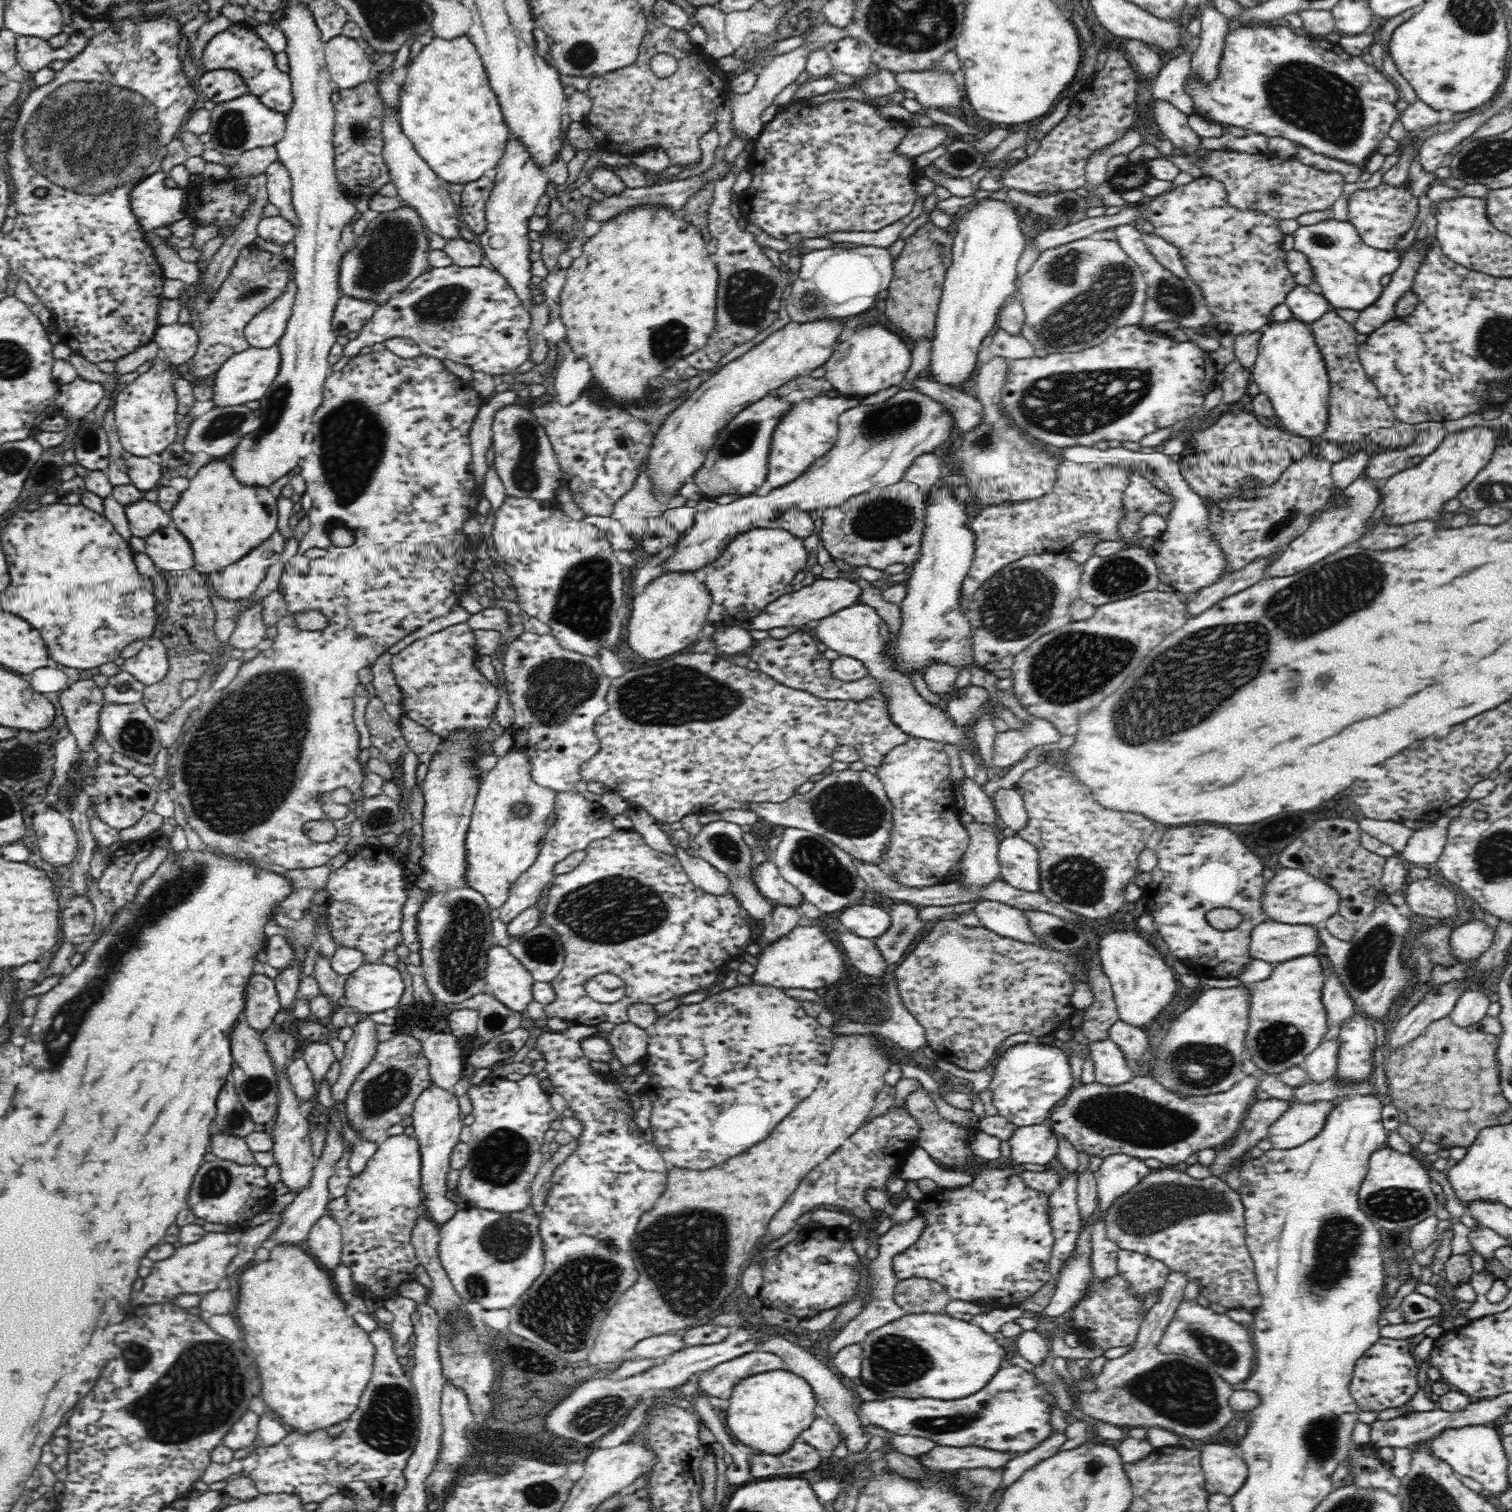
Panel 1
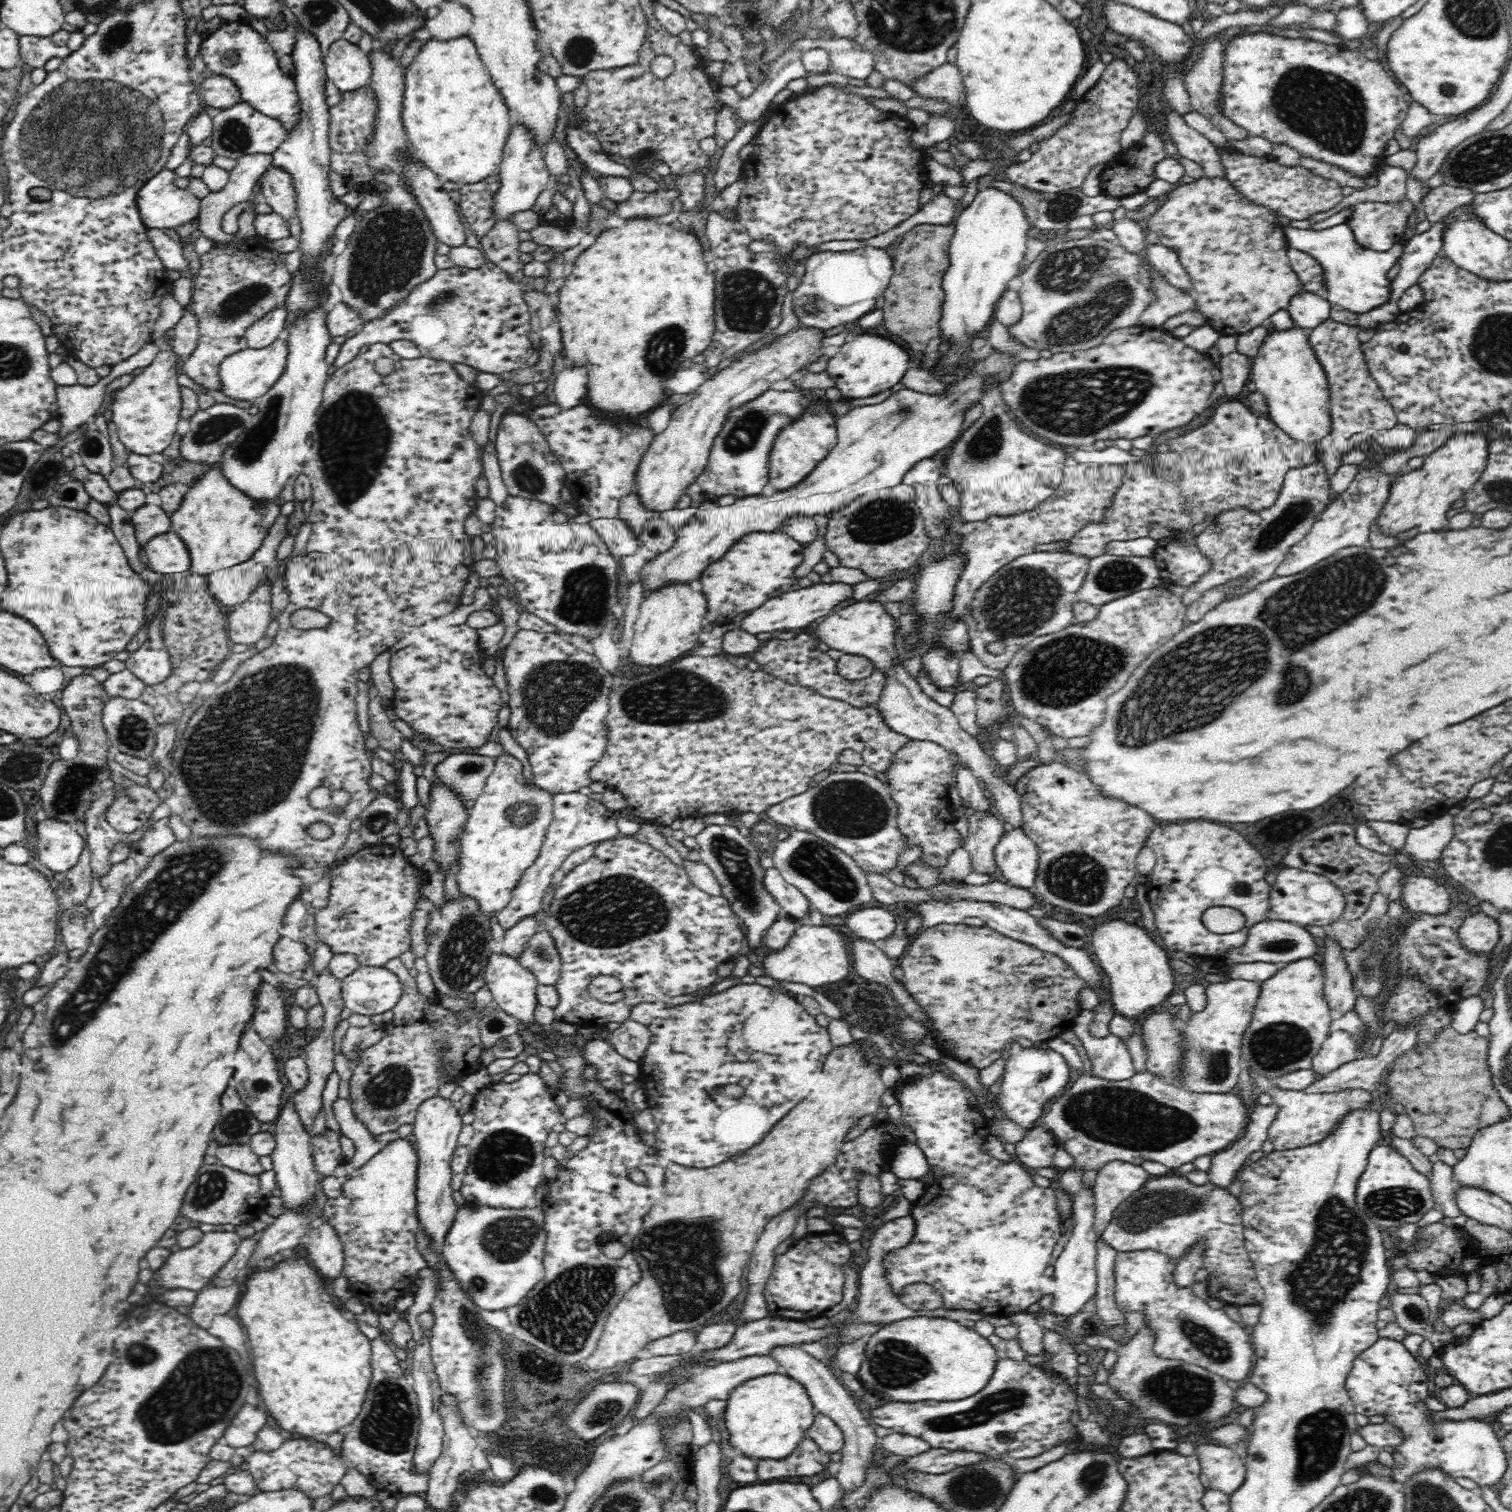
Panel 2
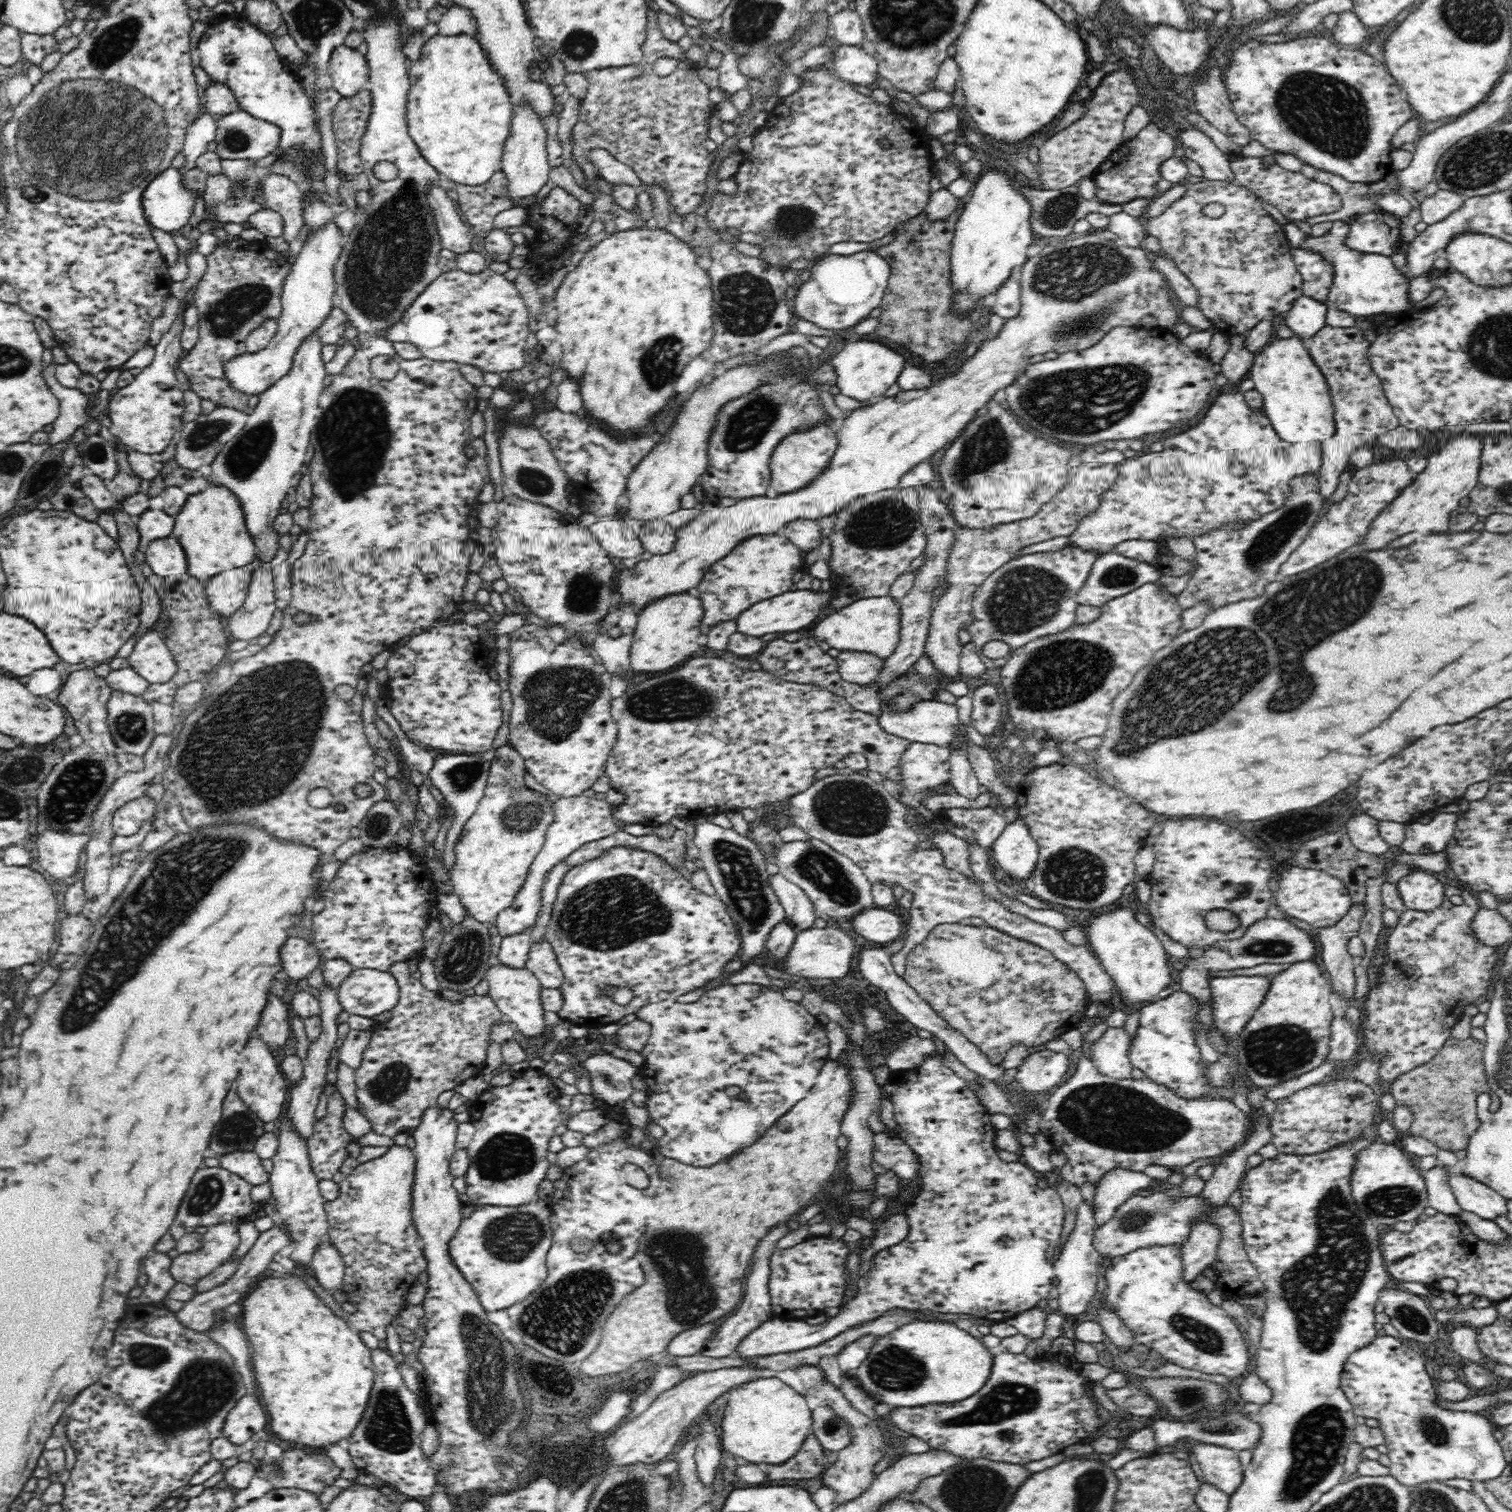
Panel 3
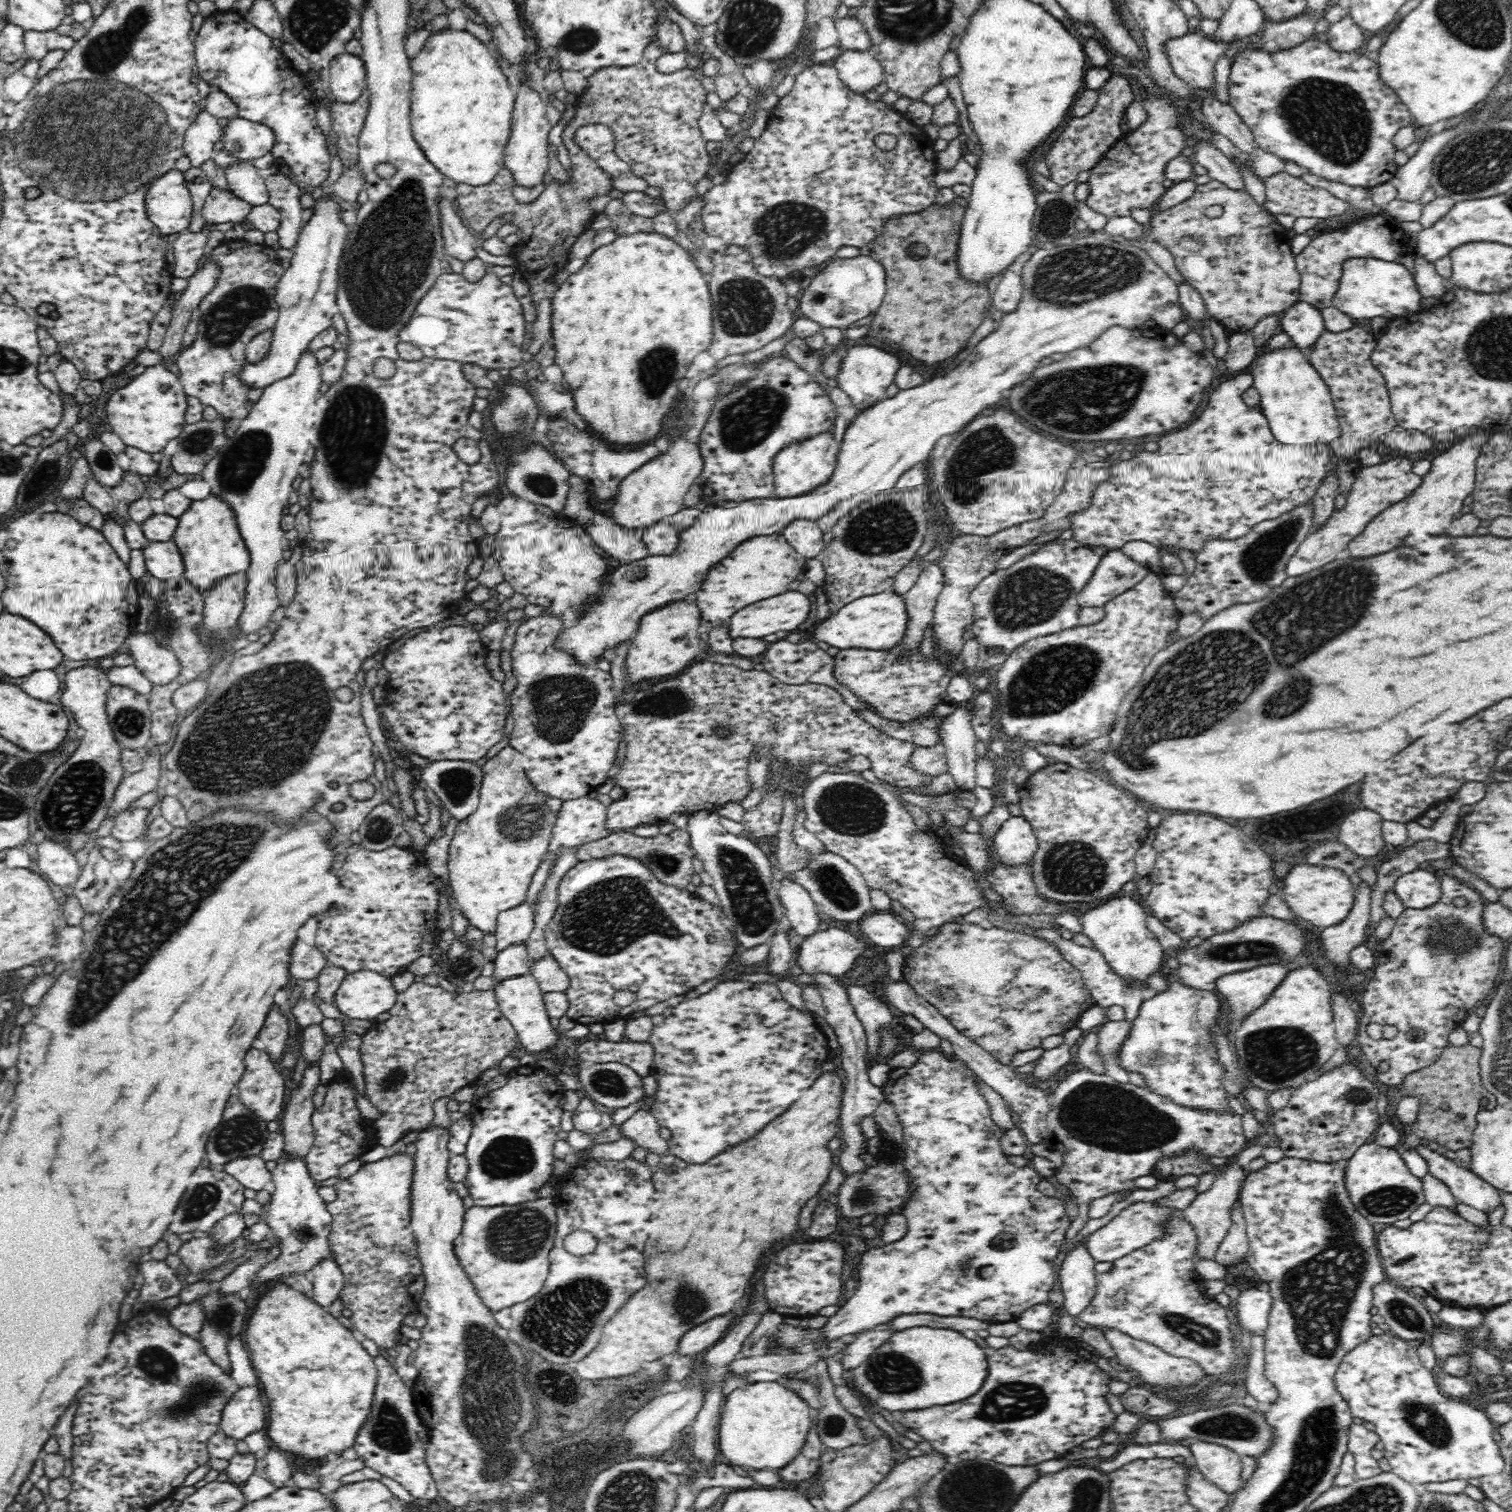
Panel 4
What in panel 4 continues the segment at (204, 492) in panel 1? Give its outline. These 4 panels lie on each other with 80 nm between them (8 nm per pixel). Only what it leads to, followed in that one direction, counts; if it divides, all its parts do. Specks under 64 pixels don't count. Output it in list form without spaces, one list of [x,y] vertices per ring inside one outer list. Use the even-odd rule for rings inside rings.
[[[208,494],[202,500],[192,500],[188,510],[184,510],[177,519],[178,526],[172,539],[184,561],[183,575],[202,593],[220,578],[249,567],[251,558],[248,547],[241,537],[236,515],[225,500],[215,494]]]

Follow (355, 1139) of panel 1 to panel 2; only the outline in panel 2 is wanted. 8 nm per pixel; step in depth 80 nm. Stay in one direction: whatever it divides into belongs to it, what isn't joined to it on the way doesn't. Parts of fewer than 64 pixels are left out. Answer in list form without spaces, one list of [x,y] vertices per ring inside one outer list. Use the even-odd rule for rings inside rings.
[[[338,1097],[332,1103],[332,1110],[344,1136],[350,1138],[355,1146],[354,1155],[347,1161],[348,1169],[358,1170],[376,1156],[385,1143],[372,1137],[368,1127],[358,1121],[348,1099]]]

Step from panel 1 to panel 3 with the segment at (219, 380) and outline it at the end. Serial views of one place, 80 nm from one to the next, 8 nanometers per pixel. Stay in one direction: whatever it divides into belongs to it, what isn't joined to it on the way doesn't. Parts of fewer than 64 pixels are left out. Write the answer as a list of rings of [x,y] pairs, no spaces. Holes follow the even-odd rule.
[[[328,224],[326,228],[310,234],[301,251],[296,254],[295,261],[290,264],[291,270],[288,280],[283,284],[281,296],[282,312],[278,321],[278,334],[270,340],[269,346],[264,350],[236,355],[228,362],[224,362],[224,377],[228,379],[234,391],[248,396],[262,394],[277,380],[288,374],[292,366],[292,358],[303,341],[313,334],[324,318],[332,312],[332,294],[336,290],[334,283],[334,268],[342,252],[340,241],[342,232],[336,224]]]

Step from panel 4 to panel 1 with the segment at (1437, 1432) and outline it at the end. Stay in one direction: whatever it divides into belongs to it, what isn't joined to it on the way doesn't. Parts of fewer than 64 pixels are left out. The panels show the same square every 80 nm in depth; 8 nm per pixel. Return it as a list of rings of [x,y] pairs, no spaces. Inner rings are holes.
[[[1414,1336],[1402,1339],[1380,1337],[1364,1353],[1354,1366],[1353,1379],[1351,1380],[1350,1392],[1354,1400],[1358,1403],[1359,1410],[1366,1412],[1368,1410],[1386,1410],[1386,1408],[1398,1408],[1404,1406],[1418,1390],[1418,1369],[1419,1362],[1414,1354],[1410,1351],[1412,1342],[1409,1340]],[[1486,1425],[1465,1426],[1446,1429],[1436,1440],[1426,1441],[1431,1453],[1445,1460],[1457,1474],[1469,1476],[1477,1480],[1488,1494],[1500,1494],[1511,1485],[1508,1480],[1507,1468],[1509,1460],[1502,1443],[1502,1435],[1494,1428]]]

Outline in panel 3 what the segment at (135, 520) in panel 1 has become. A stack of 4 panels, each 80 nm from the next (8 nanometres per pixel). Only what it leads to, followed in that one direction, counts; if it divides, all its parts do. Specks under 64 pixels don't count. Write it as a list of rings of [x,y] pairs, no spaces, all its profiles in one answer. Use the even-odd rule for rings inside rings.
[[[149,508],[136,517],[138,517],[137,527],[140,535],[138,550],[145,551],[153,540],[172,535],[174,517],[166,511]]]

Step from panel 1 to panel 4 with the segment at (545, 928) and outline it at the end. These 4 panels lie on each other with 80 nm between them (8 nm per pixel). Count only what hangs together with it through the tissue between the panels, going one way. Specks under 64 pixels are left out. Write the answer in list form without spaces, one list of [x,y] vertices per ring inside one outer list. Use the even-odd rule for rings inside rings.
[[[550,952],[538,959],[532,959],[529,972],[535,976],[544,992],[564,992],[568,985],[568,975],[560,968]]]

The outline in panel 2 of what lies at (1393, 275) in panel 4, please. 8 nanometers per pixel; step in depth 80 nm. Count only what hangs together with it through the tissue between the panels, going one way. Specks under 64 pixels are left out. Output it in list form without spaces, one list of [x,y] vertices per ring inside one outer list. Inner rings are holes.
[[[1346,222],[1324,230],[1312,228],[1300,230],[1300,228],[1288,227],[1284,227],[1283,230],[1289,248],[1314,257],[1317,265],[1322,268],[1326,299],[1332,307],[1364,314],[1372,308],[1382,306],[1388,300],[1391,281],[1386,278],[1386,274],[1399,262],[1405,247],[1404,243],[1397,243],[1386,252],[1364,248],[1356,241],[1354,232]]]

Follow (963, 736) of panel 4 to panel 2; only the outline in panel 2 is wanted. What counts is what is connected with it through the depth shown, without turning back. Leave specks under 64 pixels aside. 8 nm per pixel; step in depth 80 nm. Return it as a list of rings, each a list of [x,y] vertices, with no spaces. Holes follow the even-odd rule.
[[[962,764],[955,770],[957,780],[957,791],[959,796],[968,802],[968,808],[972,808],[979,814],[990,814],[993,810],[990,801],[985,795],[985,790],[980,788],[978,778],[972,770],[962,767]]]

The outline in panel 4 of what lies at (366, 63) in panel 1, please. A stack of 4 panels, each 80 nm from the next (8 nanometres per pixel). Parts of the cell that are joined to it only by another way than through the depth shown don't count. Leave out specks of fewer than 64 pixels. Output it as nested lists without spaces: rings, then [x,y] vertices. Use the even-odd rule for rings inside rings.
[[[340,52],[330,64],[329,85],[336,101],[354,102],[368,88],[366,69],[361,57]]]

